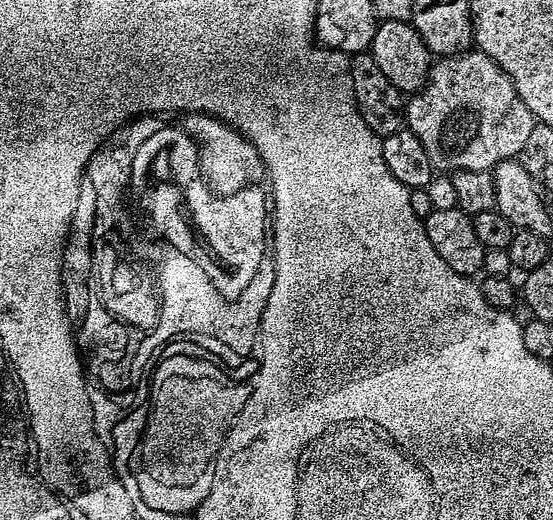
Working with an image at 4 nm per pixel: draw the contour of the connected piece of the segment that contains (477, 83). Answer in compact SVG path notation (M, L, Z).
M477 50L441 57L422 87L404 104L405 127L420 138L435 169L450 174L460 170L490 172L500 162L521 157L535 123L512 78L495 60Z

